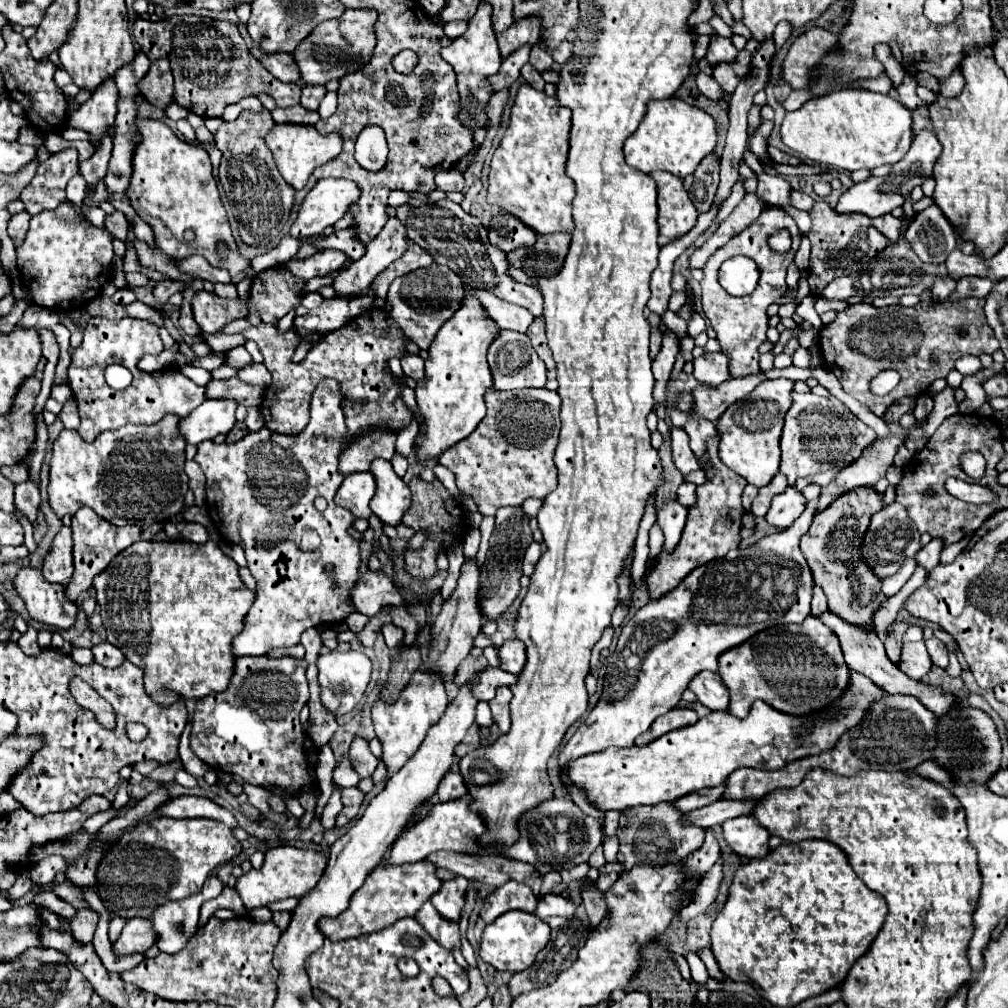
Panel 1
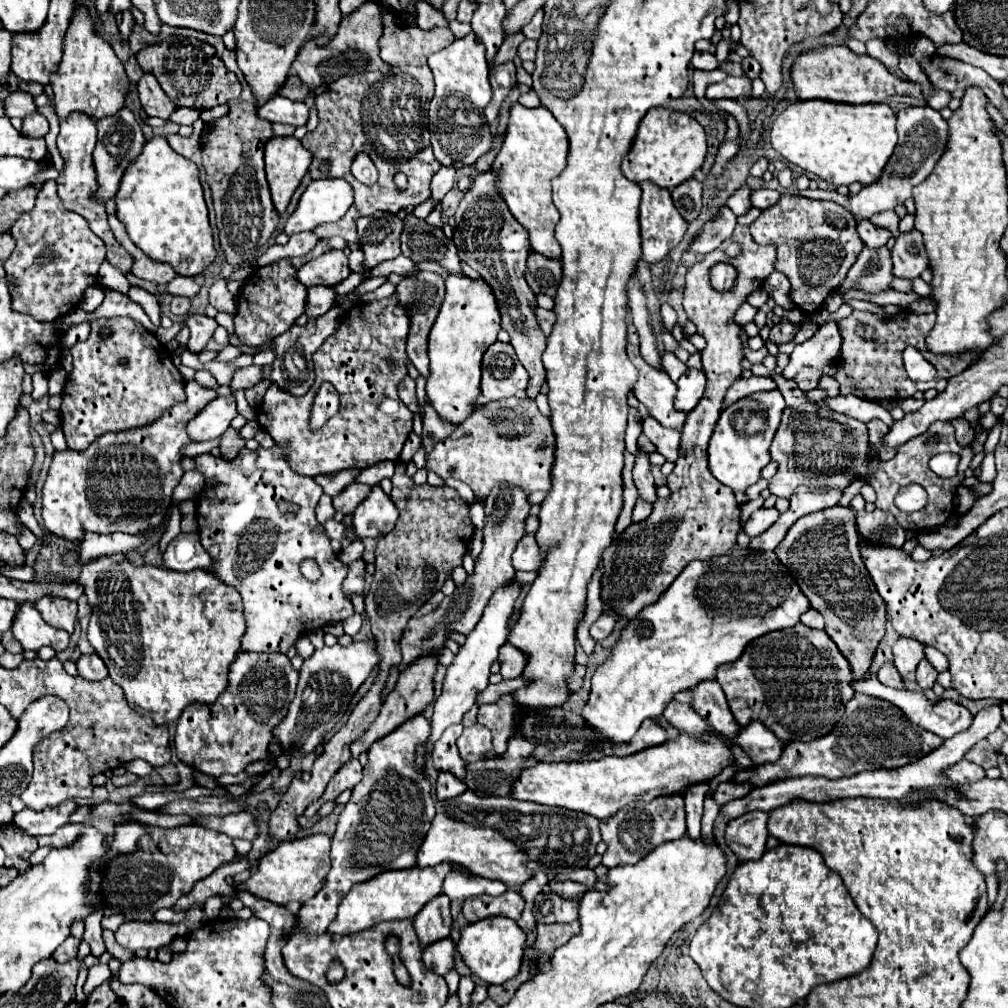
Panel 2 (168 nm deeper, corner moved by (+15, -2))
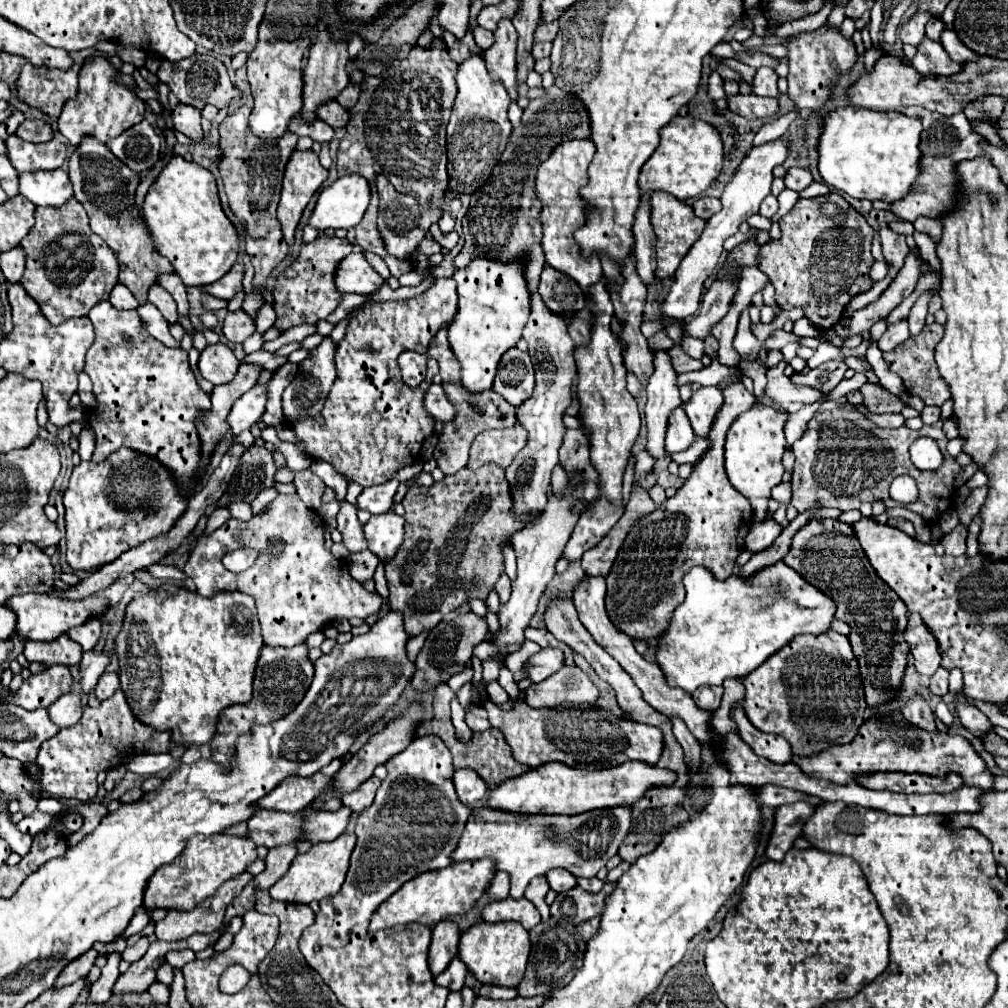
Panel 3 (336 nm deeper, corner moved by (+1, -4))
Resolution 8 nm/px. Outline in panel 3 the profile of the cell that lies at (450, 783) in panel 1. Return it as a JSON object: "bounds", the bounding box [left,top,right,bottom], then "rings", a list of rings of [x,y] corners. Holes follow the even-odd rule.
{"bounds":[454,769,488,807],"rings":[[[458,769],[454,773],[454,787],[456,787],[458,799],[468,807],[474,807],[488,793],[488,785],[472,769]]]}

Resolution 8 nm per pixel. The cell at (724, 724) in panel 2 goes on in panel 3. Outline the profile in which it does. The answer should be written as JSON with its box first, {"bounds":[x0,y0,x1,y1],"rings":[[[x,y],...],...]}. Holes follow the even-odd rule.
{"bounds":[732,705,792,763],"rings":[[[736,705],[732,709],[732,719],[736,721],[740,739],[746,741],[754,749],[754,753],[758,753],[760,757],[766,757],[768,761],[774,761],[774,763],[790,761],[792,751],[790,751],[790,745],[784,741],[784,737],[774,737],[770,733],[762,733],[758,729],[754,729],[754,725],[750,725],[742,705]]]}

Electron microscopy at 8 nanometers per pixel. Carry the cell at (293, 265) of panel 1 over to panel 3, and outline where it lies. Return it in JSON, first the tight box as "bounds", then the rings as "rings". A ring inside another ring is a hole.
{"bounds":[334,253,384,295],"rings":[[[350,253],[338,265],[338,273],[334,273],[334,285],[338,285],[340,293],[360,293],[368,295],[376,291],[384,279],[370,267],[362,253]]]}

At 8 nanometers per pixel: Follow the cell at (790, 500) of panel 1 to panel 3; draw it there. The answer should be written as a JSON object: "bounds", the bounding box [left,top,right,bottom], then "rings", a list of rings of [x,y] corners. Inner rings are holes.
{"bounds":[746,519,782,551],"rings":[[[766,519],[762,523],[754,523],[750,527],[750,533],[746,537],[746,549],[750,551],[762,551],[774,543],[774,539],[780,535],[782,525],[776,523],[774,519]]]}

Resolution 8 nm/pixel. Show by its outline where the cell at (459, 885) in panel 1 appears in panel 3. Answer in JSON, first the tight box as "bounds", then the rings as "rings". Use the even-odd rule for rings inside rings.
{"bounds":[428,921,460,975],"rings":[[[438,921],[438,925],[432,927],[432,943],[430,943],[430,955],[428,965],[432,975],[442,973],[448,963],[458,953],[458,941],[460,941],[460,929],[454,921]]]}

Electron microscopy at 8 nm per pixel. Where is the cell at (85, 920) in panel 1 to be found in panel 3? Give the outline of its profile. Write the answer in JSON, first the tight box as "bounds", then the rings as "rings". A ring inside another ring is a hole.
{"bounds":[56,949,98,987],"rings":[[[88,949],[86,953],[82,953],[82,957],[80,957],[78,961],[70,961],[70,965],[66,965],[66,969],[58,975],[56,987],[70,985],[70,983],[74,983],[78,977],[84,977],[84,975],[92,969],[96,957],[98,957],[96,949]]]}

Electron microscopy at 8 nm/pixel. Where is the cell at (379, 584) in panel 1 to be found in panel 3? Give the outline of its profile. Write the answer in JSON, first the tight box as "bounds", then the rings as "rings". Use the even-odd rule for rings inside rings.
{"bounds":[350,549,378,583],"rings":[[[368,549],[360,551],[356,555],[350,555],[350,573],[360,583],[374,577],[376,565],[378,565],[378,557],[374,557],[374,553],[370,553]]]}

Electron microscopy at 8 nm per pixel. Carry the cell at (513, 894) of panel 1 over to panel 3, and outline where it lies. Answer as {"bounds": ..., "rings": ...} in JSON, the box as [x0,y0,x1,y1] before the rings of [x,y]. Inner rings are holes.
{"bounds":[482,897,540,929],"rings":[[[506,897],[502,901],[490,901],[484,909],[482,909],[482,919],[488,923],[498,923],[498,921],[518,921],[522,923],[526,929],[532,929],[534,925],[540,923],[540,913],[534,907],[534,903],[530,903],[528,899],[512,899]]]}

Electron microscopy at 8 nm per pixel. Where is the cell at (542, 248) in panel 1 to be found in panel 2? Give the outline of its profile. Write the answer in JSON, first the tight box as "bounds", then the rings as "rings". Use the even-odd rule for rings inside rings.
{"bounds":[526,251,562,297],"rings":[[[534,251],[528,255],[526,281],[534,293],[554,297],[560,279],[562,279],[562,265],[558,259],[548,259],[544,255],[536,255]]]}

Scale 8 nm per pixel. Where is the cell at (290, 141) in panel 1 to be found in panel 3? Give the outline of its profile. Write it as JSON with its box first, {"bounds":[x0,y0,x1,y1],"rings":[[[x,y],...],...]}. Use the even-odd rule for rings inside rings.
{"bounds":[278,151,328,241],"rings":[[[294,151],[284,171],[282,199],[278,205],[278,219],[282,223],[284,239],[294,241],[294,229],[302,217],[304,207],[326,181],[328,171],[320,165],[318,155],[310,151]]]}

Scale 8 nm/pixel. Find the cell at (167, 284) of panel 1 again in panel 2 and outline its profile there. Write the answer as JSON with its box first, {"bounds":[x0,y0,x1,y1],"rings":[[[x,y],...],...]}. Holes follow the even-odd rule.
{"bounds":[168,275,204,297],"rings":[[[196,275],[196,277],[176,277],[172,283],[168,283],[168,289],[172,295],[186,295],[186,297],[194,297],[200,293],[204,285],[204,275]]]}

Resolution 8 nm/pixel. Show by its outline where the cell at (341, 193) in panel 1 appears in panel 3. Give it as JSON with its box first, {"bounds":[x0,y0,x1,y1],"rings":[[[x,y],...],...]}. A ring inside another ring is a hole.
{"bounds":[308,175,368,231],"rings":[[[344,175],[320,193],[308,225],[318,231],[324,231],[328,227],[350,229],[360,223],[368,203],[368,181],[362,175]]]}

